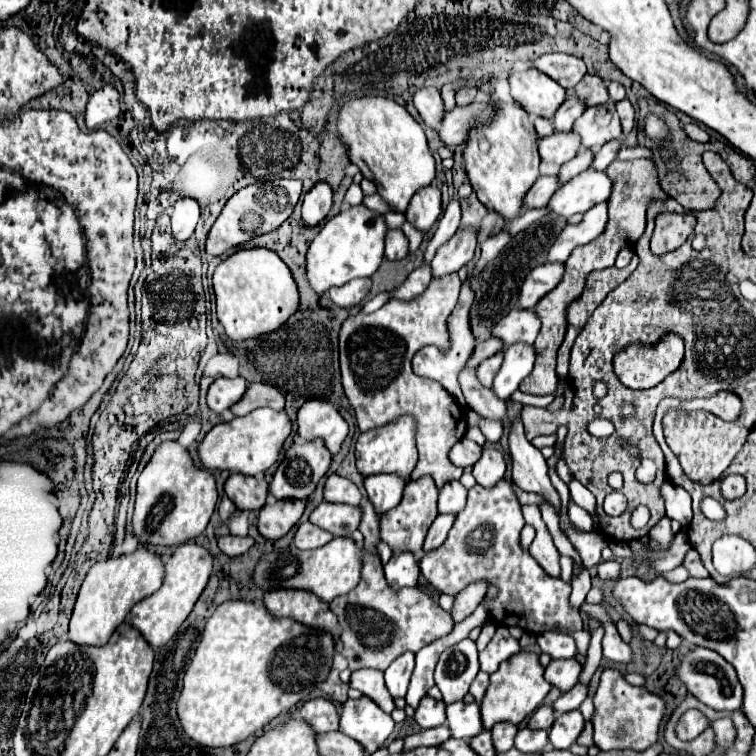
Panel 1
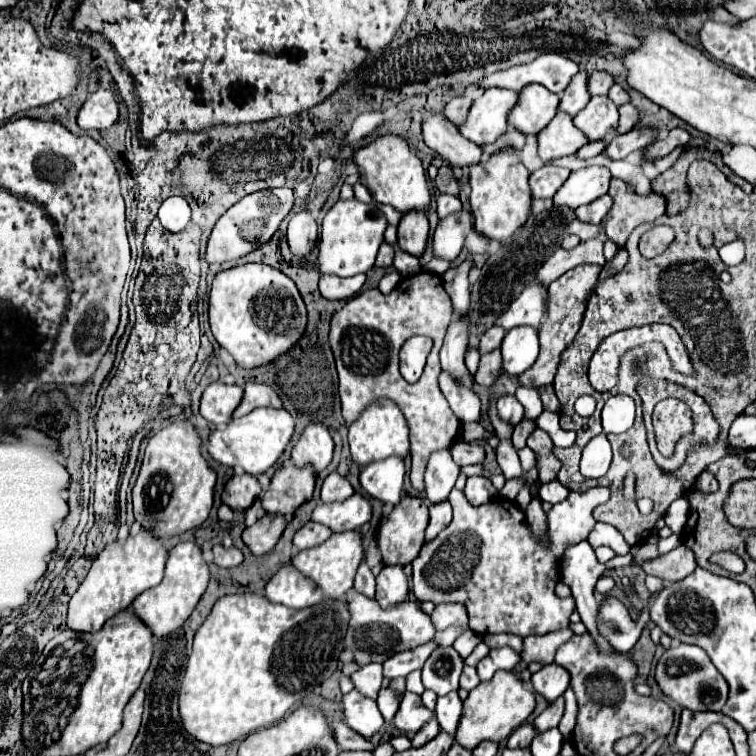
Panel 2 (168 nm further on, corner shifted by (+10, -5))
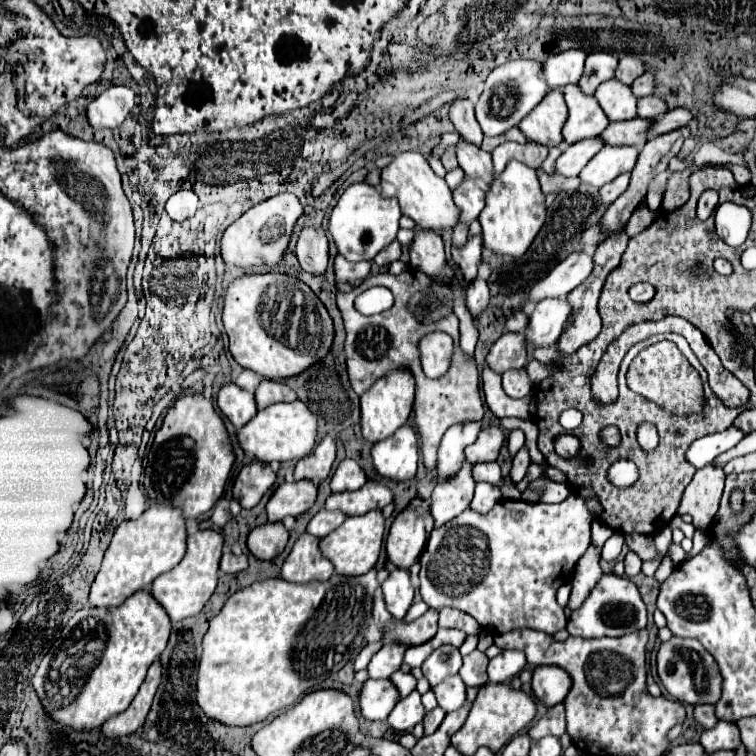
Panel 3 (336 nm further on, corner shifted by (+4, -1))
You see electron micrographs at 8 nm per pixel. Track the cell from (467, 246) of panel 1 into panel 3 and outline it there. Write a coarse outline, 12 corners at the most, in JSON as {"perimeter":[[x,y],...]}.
{"perimeter":[[473,179],[453,191],[461,221],[471,223],[485,207],[485,191]]}

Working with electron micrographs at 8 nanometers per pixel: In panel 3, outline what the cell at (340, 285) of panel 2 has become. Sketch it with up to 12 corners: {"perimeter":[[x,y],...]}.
{"perimeter":[[335,257],[337,281],[353,283],[367,277],[369,261],[347,261]]}

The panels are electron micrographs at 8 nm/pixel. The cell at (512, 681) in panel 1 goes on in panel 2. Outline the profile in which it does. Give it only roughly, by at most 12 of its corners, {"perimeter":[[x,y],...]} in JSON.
{"perimeter":[[497,671],[463,701],[455,741],[503,741],[535,709],[513,671]]}

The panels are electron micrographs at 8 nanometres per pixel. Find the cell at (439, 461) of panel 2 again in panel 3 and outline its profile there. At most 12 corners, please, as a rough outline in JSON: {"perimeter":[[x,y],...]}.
{"perimeter":[[481,421],[455,423],[439,445],[439,477],[463,463],[463,449],[477,441]]}

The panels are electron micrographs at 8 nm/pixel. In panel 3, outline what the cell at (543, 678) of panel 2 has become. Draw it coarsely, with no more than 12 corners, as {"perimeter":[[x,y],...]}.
{"perimeter":[[535,667],[531,689],[545,707],[563,703],[571,677]]}

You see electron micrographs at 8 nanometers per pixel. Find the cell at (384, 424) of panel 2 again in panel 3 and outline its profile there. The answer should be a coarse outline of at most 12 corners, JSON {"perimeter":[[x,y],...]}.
{"perimeter":[[395,369],[361,395],[369,443],[401,427],[415,399],[411,371]]}

